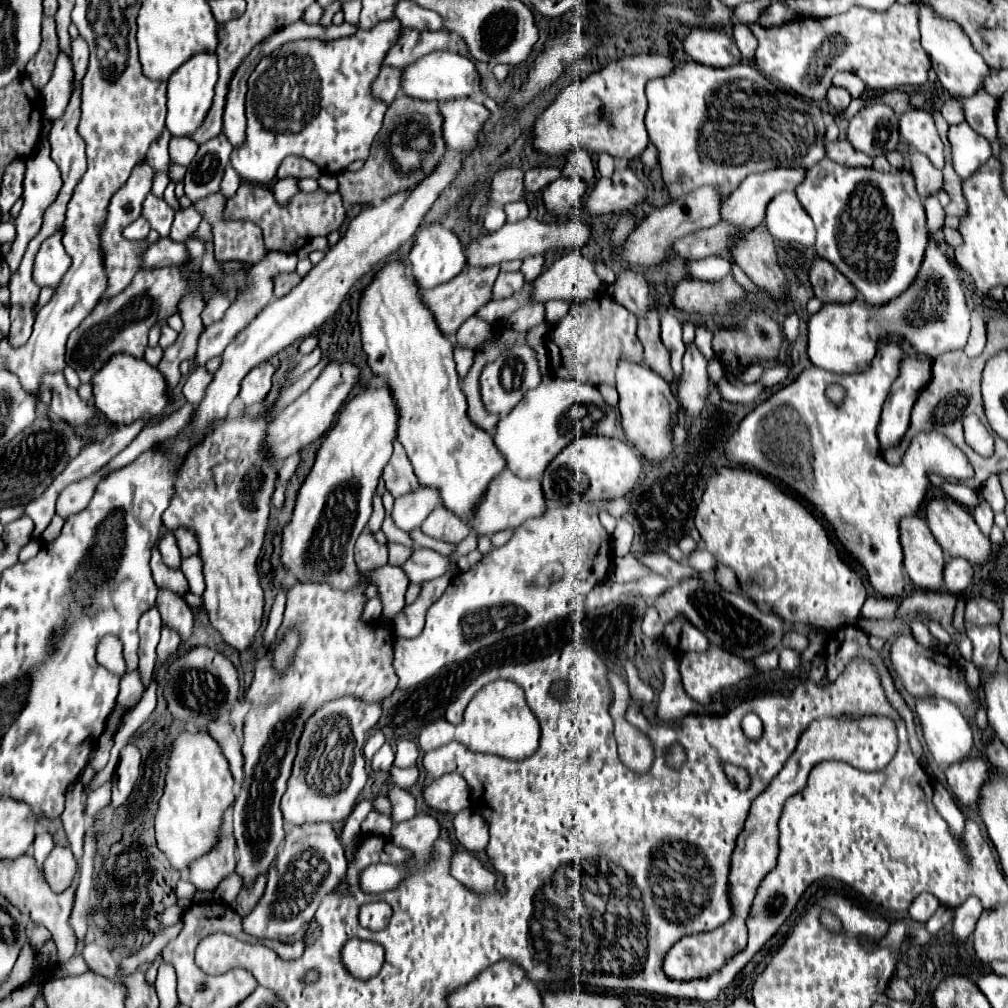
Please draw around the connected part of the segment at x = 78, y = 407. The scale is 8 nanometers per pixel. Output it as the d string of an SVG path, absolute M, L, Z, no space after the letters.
M62 373L44 375L40 381L40 389L50 389L52 393L52 413L70 425L84 425L94 415L94 405L82 401L78 391L68 387Z

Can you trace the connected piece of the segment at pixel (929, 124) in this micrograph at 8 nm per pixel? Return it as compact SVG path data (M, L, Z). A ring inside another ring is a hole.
M907 110L900 117L900 135L916 151L924 153L938 169L944 167L942 141L938 137L938 130L936 125L934 125L934 119L928 111ZM922 115L928 115L928 117L922 117Z

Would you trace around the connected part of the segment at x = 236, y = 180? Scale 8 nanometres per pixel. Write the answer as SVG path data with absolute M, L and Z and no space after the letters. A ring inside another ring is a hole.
M228 165L226 173L224 173L224 177L222 177L222 183L220 183L220 193L222 193L226 199L230 199L230 197L236 193L238 185L240 185L240 177L238 177L236 171Z

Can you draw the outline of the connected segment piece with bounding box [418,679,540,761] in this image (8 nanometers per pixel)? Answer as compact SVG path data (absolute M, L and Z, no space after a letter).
M494 681L480 689L470 705L466 707L464 721L460 725L452 725L448 721L434 721L432 725L426 725L420 733L420 747L422 751L438 749L444 743L460 741L472 751L480 753L492 753L504 759L522 761L526 757L532 757L536 753L536 747L540 745L540 723L536 721L534 713L526 705L524 691L512 683L512 681Z

